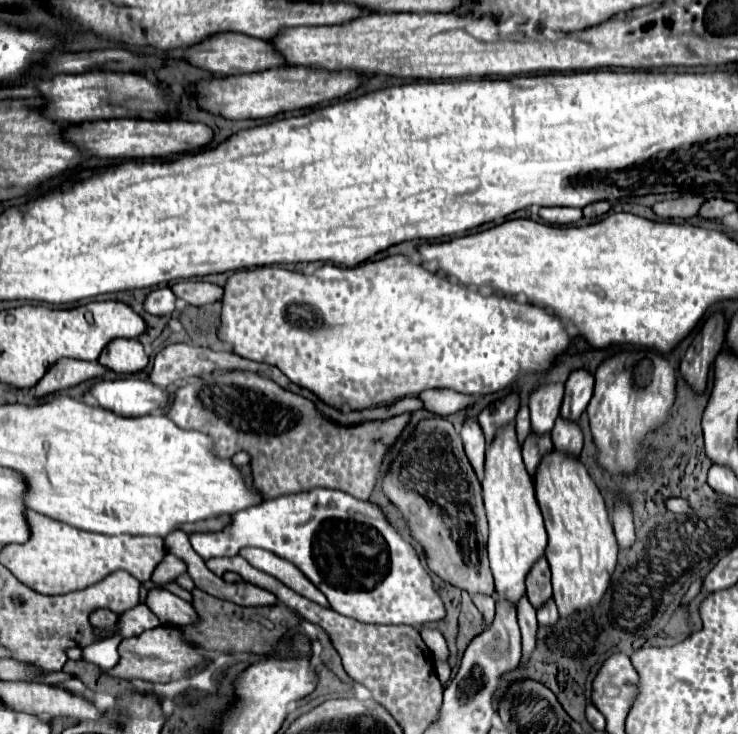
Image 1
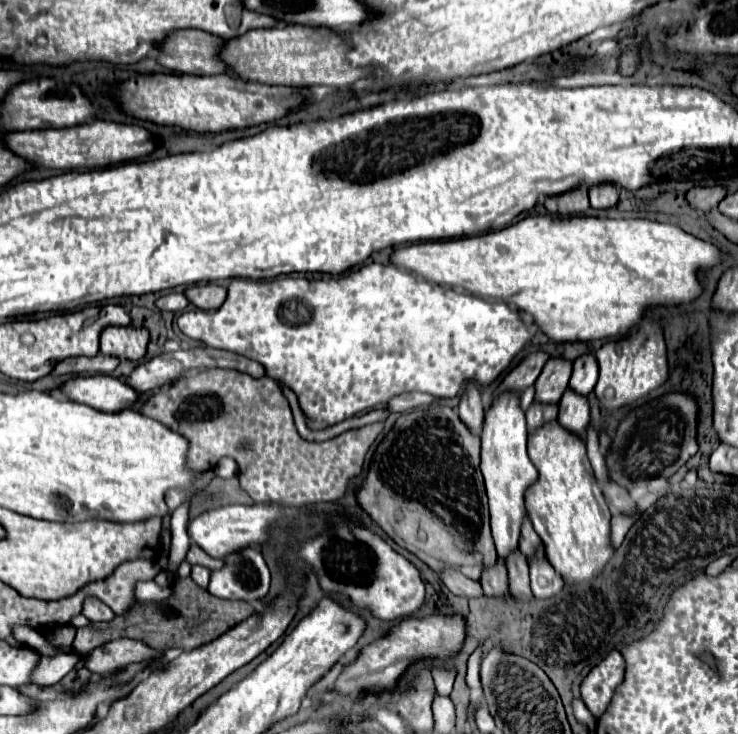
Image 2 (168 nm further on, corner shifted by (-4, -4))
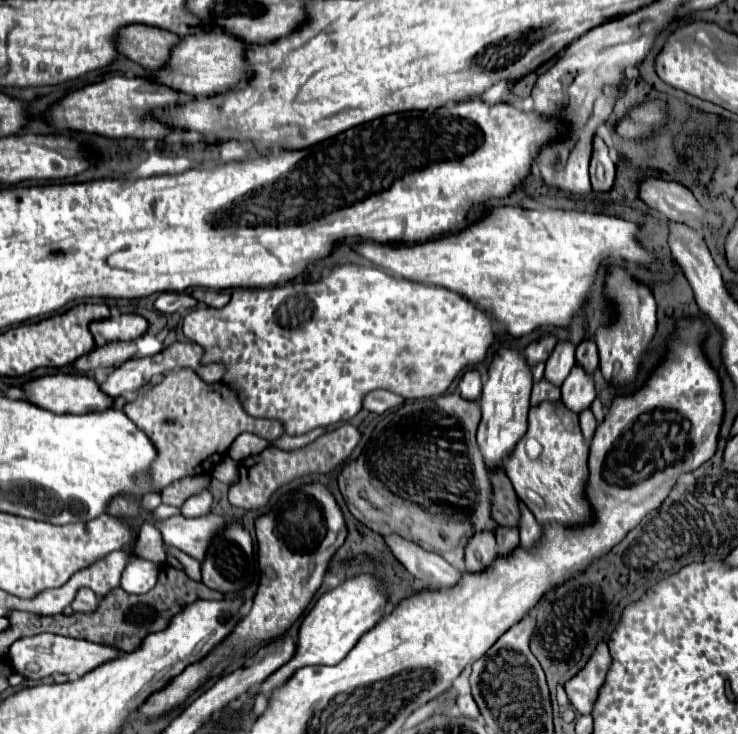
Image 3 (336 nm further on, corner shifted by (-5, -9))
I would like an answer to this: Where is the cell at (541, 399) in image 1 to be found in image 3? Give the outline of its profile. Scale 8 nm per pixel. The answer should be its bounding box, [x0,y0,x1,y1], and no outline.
[544,341,576,387]

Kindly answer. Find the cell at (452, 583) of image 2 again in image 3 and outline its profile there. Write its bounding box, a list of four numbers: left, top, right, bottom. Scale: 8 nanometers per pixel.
[386,535,462,589]

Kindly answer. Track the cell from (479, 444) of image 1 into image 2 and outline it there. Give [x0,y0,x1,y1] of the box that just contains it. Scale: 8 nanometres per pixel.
[459,382,485,434]

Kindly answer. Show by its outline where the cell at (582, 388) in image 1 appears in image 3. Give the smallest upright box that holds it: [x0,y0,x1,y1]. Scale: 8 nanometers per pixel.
[576,339,598,375]

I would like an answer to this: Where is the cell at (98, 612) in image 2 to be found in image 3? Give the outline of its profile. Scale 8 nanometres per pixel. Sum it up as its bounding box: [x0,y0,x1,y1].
[72,589,98,613]

